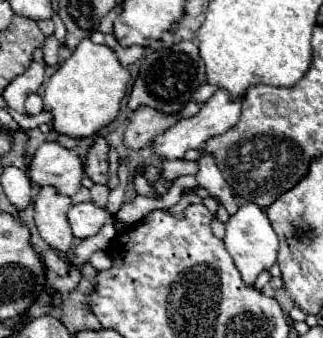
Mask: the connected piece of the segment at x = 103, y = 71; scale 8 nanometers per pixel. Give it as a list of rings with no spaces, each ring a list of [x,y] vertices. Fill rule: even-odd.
[[[83,39],[73,55],[59,65],[45,85],[43,111],[53,115],[51,129],[71,139],[95,135],[101,127],[117,117],[127,83],[129,71],[121,67],[117,55],[107,45],[95,45],[91,39]]]

